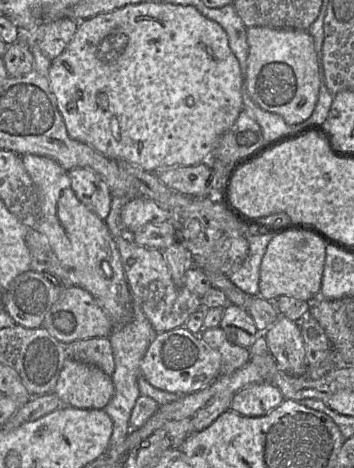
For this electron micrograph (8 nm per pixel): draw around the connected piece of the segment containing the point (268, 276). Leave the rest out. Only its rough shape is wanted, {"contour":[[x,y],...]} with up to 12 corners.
{"contour":[[308,230],[274,235],[259,296],[313,302],[326,244]]}

